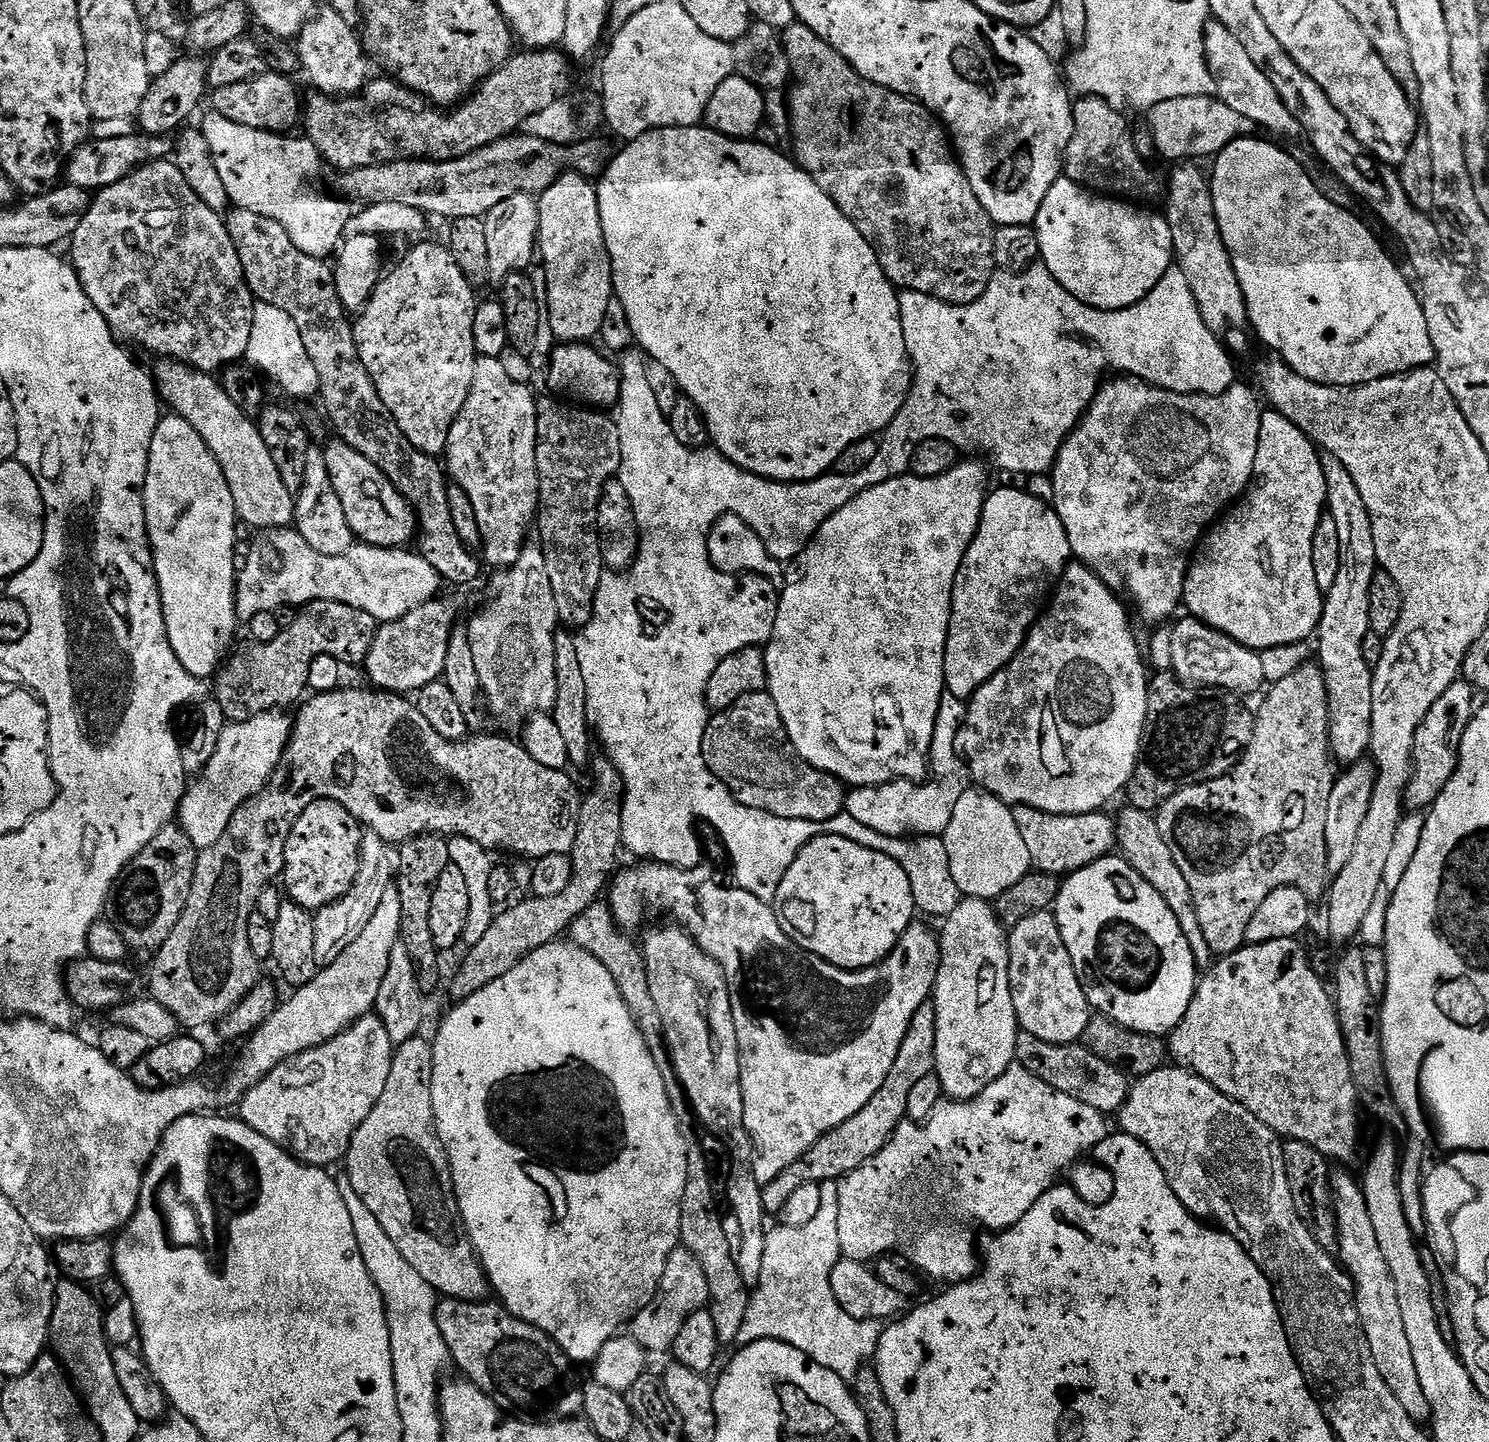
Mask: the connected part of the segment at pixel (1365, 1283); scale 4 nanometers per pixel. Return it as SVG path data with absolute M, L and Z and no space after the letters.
M1333 1171L1330 1176L1332 1205L1338 1226L1336 1248L1339 1263L1354 1293L1364 1342L1393 1400L1402 1402L1402 1410L1406 1410L1411 1420L1427 1421L1432 1411L1430 1402L1426 1402L1426 1390L1422 1390L1422 1382L1418 1382L1418 1369L1414 1367L1414 1353L1411 1352L1410 1342L1406 1339L1406 1325L1402 1322L1402 1310L1398 1306L1398 1294L1394 1290L1396 1281L1394 1268L1388 1265L1389 1257L1378 1247L1378 1237L1374 1235L1374 1225L1370 1222L1369 1212L1366 1211L1366 1198L1364 1191L1360 1189L1359 1181L1354 1176L1352 1178L1344 1173L1347 1171L1336 1171Z

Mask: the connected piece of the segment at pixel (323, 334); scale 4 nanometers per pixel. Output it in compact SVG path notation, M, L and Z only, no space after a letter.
M251 207L229 211L226 223L244 271L244 280L253 297L261 304L282 310L282 314L289 316L294 326L298 326L302 346L306 346L306 354L310 354L314 370L318 370L318 395L324 403L324 412L336 427L339 439L378 466L378 470L382 470L382 474L386 474L388 481L406 498L416 514L420 540L418 551L430 566L434 566L441 581L470 583L482 566L471 556L473 553L460 540L451 522L445 469L441 465L439 468L433 457L418 451L404 439L382 398L378 398L378 390L358 354L353 321L338 298L333 265L327 259L319 260L302 254L278 222L254 214Z

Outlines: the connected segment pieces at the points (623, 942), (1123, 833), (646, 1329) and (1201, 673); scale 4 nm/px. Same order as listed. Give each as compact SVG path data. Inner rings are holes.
M597 902L591 904L581 916L572 923L570 929L571 943L576 947L588 952L614 978L622 998L628 1003L628 1007L633 1010L639 1008L652 1008L652 999L650 998L650 986L646 982L646 968L644 966L644 953L631 940L631 935L626 934L625 929L621 928L612 917L612 909L607 903Z
M1124 808L1120 816L1115 817L1116 822L1116 848L1119 855L1123 856L1128 864L1162 894L1166 906L1174 910L1178 918L1178 926L1182 926L1182 934L1186 934L1186 942L1190 942L1190 950L1196 961L1196 967L1200 970L1207 970L1214 963L1214 954L1210 946L1206 946L1206 938L1202 938L1202 926L1198 922L1196 908L1192 905L1192 891L1190 886L1186 886L1186 878L1182 878L1182 870L1174 862L1170 854L1170 848L1162 838L1162 834L1156 825L1155 815L1151 811L1140 808Z
M683 1246L672 1251L670 1270L662 1278L660 1291L655 1298L630 1321L630 1335L638 1346L642 1346L649 1354L667 1353L671 1349L674 1338L678 1338L678 1330L686 1322L690 1314L701 1311L708 1304L710 1286L706 1282L706 1272L702 1264L689 1248Z
M1183 618L1175 621L1176 628L1171 629L1172 671L1181 684L1195 686L1200 690L1223 690L1241 698L1248 698L1251 692L1265 687L1262 674L1262 658L1260 652L1244 648L1221 632L1216 632L1195 618Z

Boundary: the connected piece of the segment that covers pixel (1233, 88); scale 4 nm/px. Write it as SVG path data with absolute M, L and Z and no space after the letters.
M1211 19L1204 27L1204 56L1207 68L1215 84L1215 97L1234 110L1240 117L1246 118L1253 125L1260 125L1269 135L1286 136L1297 131L1296 120L1286 110L1269 79L1258 70L1240 45L1240 42L1217 20Z

